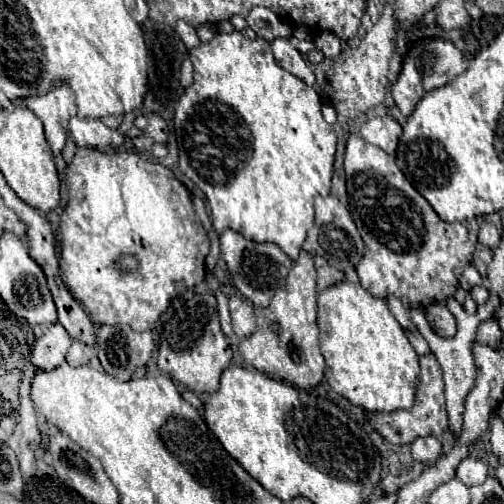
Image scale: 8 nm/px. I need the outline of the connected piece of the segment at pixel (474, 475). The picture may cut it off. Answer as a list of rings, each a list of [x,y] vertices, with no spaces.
[[[466,457],[460,461],[458,469],[456,469],[456,477],[466,483],[468,487],[472,485],[480,485],[486,481],[488,477],[488,465],[484,465],[480,459],[474,459],[474,457]]]

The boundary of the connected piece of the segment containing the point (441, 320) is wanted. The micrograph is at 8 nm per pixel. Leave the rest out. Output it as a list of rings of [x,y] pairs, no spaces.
[[[433,303],[426,308],[426,317],[430,327],[440,337],[454,337],[456,334],[456,320],[444,304]]]

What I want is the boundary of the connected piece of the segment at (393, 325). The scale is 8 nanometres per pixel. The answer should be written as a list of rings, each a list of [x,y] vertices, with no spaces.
[[[342,281],[338,285],[330,285],[318,293],[318,313],[320,323],[326,327],[320,333],[320,351],[326,359],[326,381],[328,385],[344,395],[352,405],[362,407],[366,411],[396,411],[408,409],[414,403],[414,393],[420,381],[420,365],[418,355],[410,341],[404,335],[404,329],[390,313],[384,299],[374,297],[368,289],[362,289],[358,283]]]

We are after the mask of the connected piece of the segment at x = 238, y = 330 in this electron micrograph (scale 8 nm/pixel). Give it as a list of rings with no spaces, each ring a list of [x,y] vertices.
[[[238,295],[230,297],[230,317],[232,317],[232,329],[238,335],[238,339],[250,337],[256,331],[254,307],[244,297]]]

